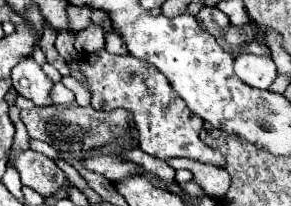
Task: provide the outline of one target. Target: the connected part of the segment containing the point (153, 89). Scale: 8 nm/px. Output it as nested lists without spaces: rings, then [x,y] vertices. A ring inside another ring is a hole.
[[[102,49],[98,53],[80,57],[80,73],[84,75],[90,87],[94,109],[112,111],[124,107],[134,115],[136,127],[140,131],[140,149],[144,153],[154,155],[158,159],[186,157],[200,163],[210,163],[214,167],[224,167],[224,157],[198,139],[204,121],[188,109],[184,99],[174,93],[168,79],[156,67],[136,59],[131,54],[110,55]],[[146,95],[148,99],[142,99]]]

